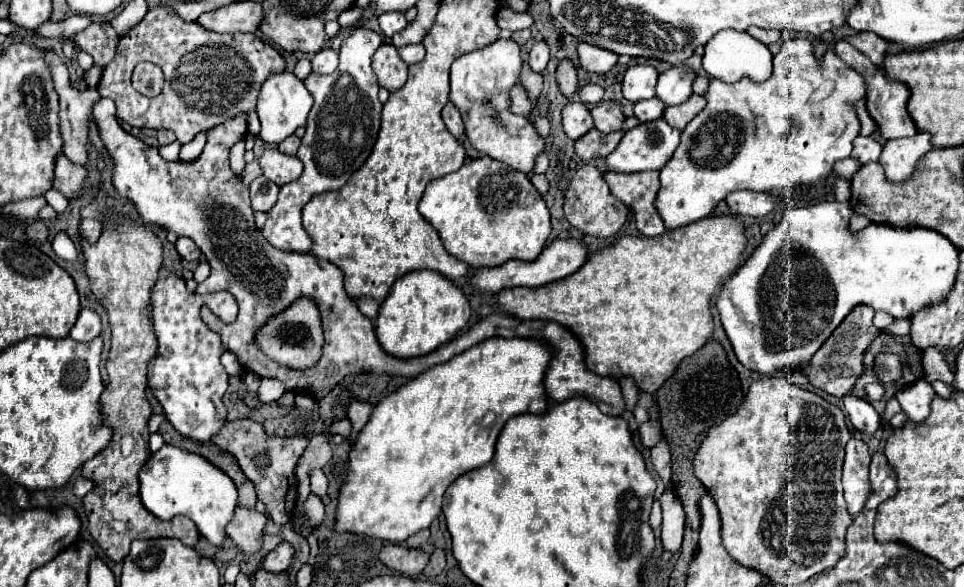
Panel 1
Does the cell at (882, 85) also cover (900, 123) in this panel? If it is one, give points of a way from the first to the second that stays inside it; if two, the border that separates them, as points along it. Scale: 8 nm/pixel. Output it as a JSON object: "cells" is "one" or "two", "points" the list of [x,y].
{"cells":"one","points":[[887,111]]}

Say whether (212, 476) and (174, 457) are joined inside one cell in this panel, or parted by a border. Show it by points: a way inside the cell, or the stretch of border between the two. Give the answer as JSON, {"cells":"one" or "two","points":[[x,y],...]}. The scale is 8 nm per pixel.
{"cells":"one","points":[[193,467]]}

